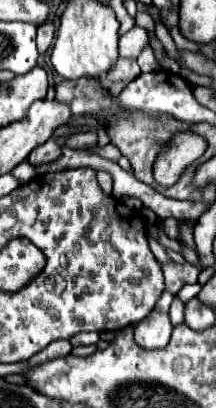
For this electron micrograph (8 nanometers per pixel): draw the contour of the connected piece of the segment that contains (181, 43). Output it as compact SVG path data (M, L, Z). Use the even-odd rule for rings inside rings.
M178 26L171 28L169 32L178 50L188 50L194 53L199 53L198 45L195 42L189 41L184 38L180 33Z

